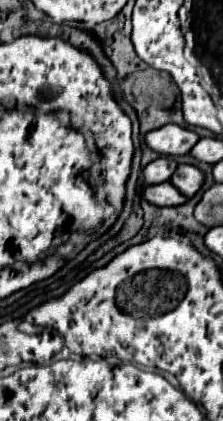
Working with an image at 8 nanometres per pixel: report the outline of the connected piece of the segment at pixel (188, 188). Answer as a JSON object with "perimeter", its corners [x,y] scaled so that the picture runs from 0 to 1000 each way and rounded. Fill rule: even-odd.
{"perimeter":[[[803,390],[803,404],[785,404],[785,413],[758,428],[803,456],[821,456],[821,466],[857,470],[892,442],[910,437],[910,409],[874,394],[848,390]]]}

